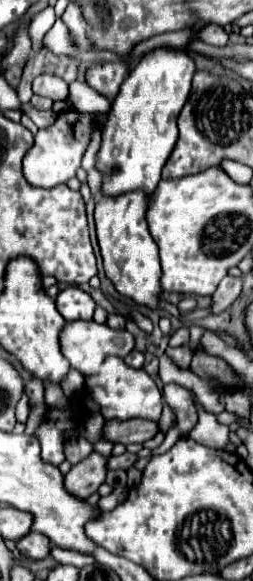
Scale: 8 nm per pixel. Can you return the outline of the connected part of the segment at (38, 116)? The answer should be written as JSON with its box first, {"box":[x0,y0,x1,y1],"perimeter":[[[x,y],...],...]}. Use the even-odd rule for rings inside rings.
{"box":[23,105,57,129],"perimeter":[[[23,105],[23,113],[27,113],[29,117],[31,117],[31,121],[39,127],[39,129],[43,129],[43,127],[49,127],[55,119],[57,119],[57,113],[53,113],[51,109],[49,111],[41,111],[41,109],[37,109],[37,107],[33,107],[33,105]]]}

